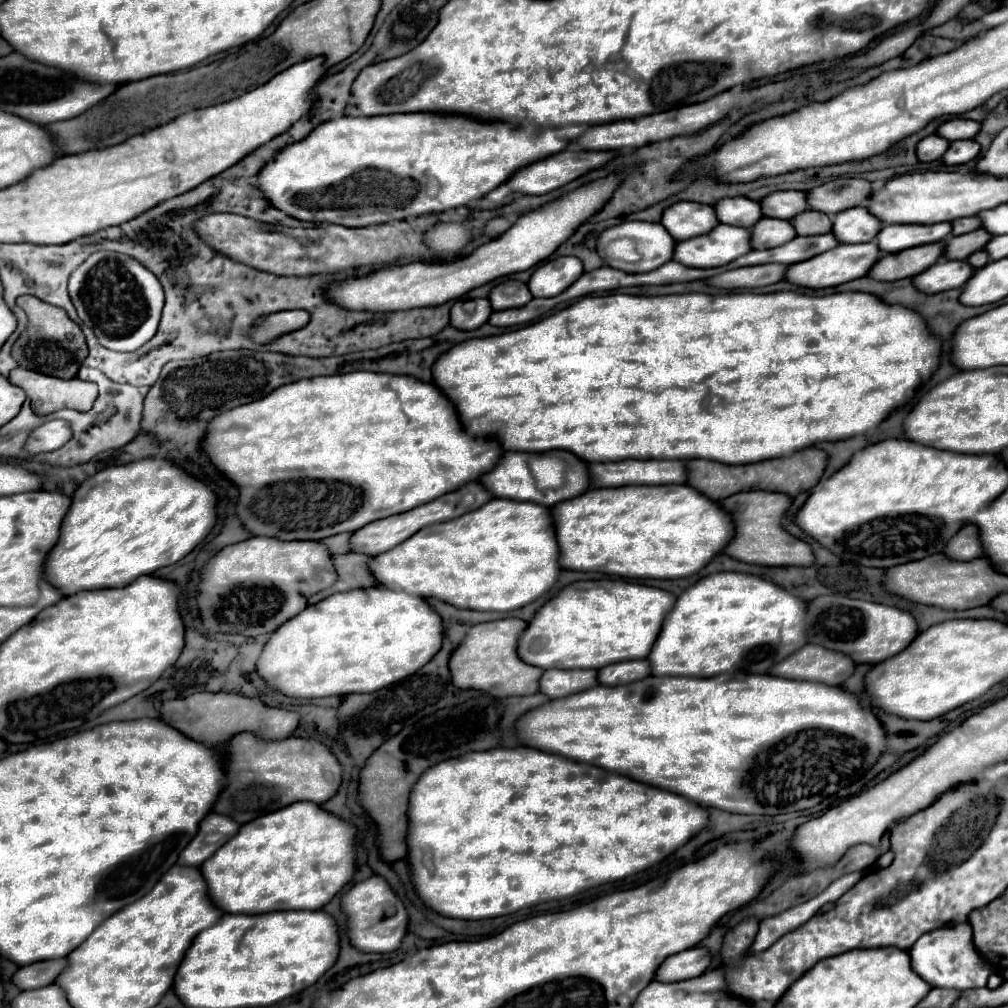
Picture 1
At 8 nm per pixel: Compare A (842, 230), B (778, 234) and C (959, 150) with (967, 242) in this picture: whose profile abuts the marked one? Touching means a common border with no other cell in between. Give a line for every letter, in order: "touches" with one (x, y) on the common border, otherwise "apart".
A: apart
B: apart
C: apart

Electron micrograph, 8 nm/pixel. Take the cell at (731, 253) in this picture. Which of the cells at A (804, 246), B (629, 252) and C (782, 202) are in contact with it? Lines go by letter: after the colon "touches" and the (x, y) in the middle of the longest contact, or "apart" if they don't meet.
A: touches (742, 254)
B: touches (671, 250)
C: apart

